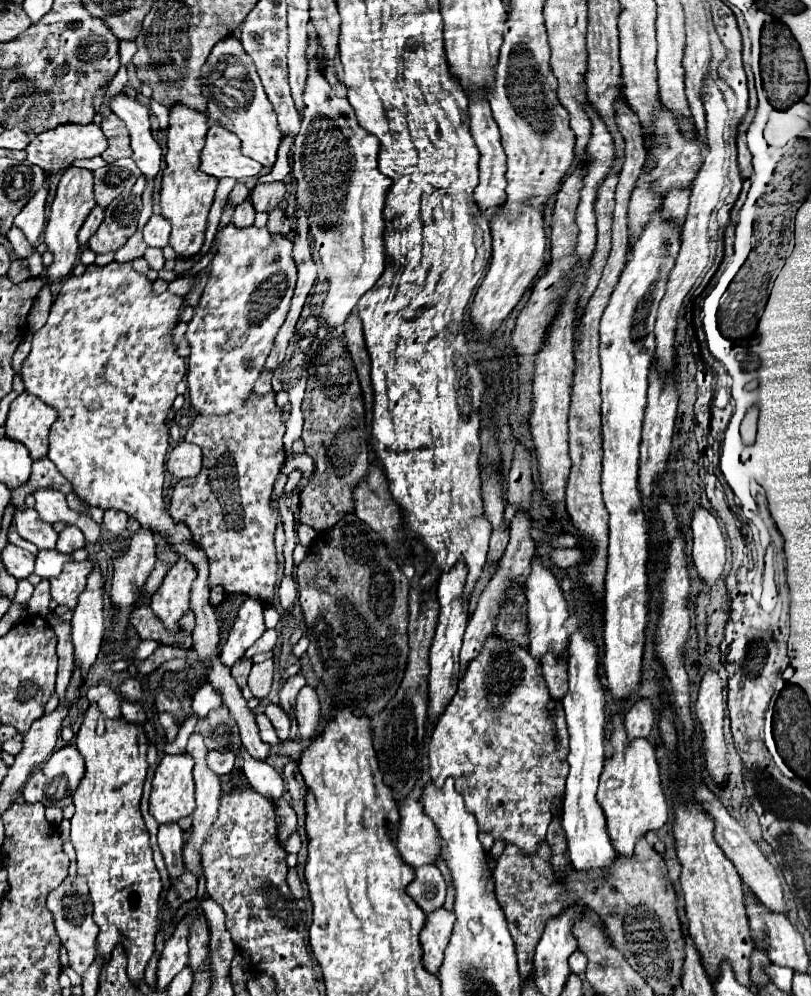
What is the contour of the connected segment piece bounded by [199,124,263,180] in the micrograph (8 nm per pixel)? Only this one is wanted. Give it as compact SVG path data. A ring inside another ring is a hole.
M213 124L205 136L199 168L215 178L227 176L241 180L241 178L257 176L263 166L241 154L241 142L233 132Z

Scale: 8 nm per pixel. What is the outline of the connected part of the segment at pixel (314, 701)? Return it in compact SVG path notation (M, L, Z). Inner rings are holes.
M303 686L297 696L297 724L299 724L299 736L303 740L311 740L317 732L317 724L321 718L319 710L319 698L311 686Z

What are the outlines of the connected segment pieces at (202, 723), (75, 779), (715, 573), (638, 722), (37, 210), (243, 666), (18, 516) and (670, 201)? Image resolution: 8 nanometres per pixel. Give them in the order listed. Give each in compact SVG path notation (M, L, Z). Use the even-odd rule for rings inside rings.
M217 708L209 712L205 718L201 718L195 726L195 732L203 734L207 738L207 746L217 748L219 752L229 750L237 754L241 750L239 730L235 722L229 718L229 712L225 708Z
M63 746L51 754L27 780L23 788L25 802L65 808L73 804L73 794L85 774L83 756L75 746Z
M699 504L693 510L691 530L693 530L693 564L697 568L699 578L707 586L713 586L717 580L723 578L727 552L719 518Z
M639 698L625 714L625 730L627 736L639 738L639 736L649 736L651 726L655 722L655 708L649 698Z
M43 186L15 218L15 226L25 234L25 238L31 244L37 244L45 226L45 198L47 198L47 186Z
M237 660L231 668L231 674L235 678L235 682L239 684L239 688L245 688L247 686L247 676L249 676L249 670L251 670L251 660Z
M33 508L17 510L15 512L15 528L21 538L33 542L41 550L53 550L57 542L57 532L51 524L43 522Z
M689 188L685 190L673 190L667 194L665 204L663 204L663 214L665 218L675 220L677 226L683 226L685 214L687 214L687 204L689 204Z

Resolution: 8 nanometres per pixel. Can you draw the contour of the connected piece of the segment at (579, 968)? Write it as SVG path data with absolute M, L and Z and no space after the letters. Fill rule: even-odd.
M575 950L571 954L571 958L569 958L569 964L571 964L571 972L583 976L585 974L585 966L587 966L587 958L579 950Z

